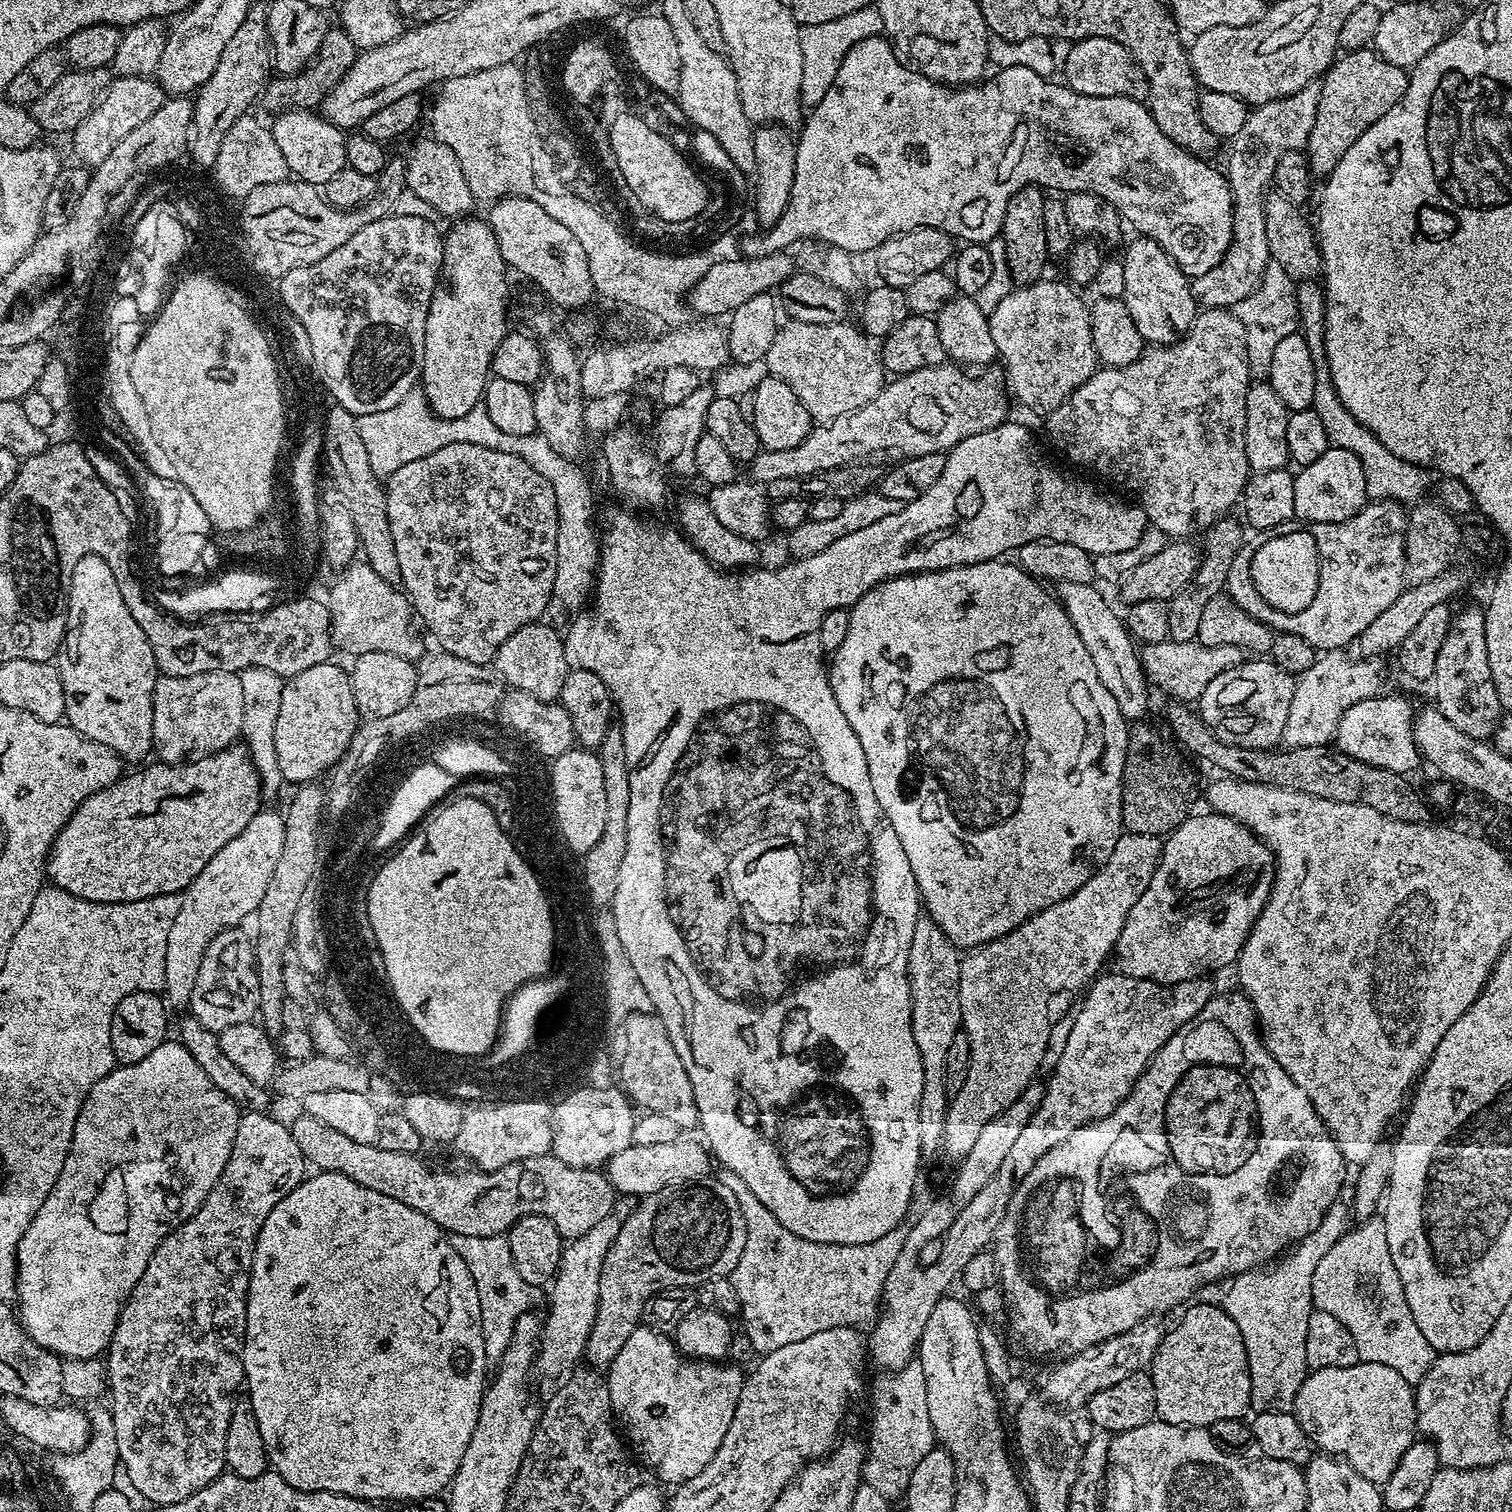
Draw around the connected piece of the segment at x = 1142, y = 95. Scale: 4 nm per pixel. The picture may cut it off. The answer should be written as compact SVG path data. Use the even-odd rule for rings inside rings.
M1086 36L1077 39L1072 46L1073 48L1062 56L1062 72L1064 68L1062 80L1069 88L1073 88L1078 94L1098 98L1125 96L1131 100L1147 101L1146 74L1142 74L1142 66L1138 62L1134 62L1134 58L1130 54L1130 50L1126 50L1126 46L1105 36Z

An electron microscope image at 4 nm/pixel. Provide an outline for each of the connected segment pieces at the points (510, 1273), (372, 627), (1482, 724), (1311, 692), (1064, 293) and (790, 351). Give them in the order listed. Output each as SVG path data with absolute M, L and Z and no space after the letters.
M460 1230L451 1237L454 1250L466 1262L474 1286L478 1286L478 1306L482 1306L482 1342L486 1350L489 1365L499 1365L500 1359L512 1341L514 1326L518 1318L529 1315L539 1298L541 1289L535 1284L526 1282L514 1266L514 1254L510 1254L510 1242L504 1234L473 1234Z
M354 562L335 577L326 595L332 614L332 646L337 653L349 652L355 658L371 652L398 654L398 658L419 661L424 644L412 625L414 609L403 591L396 592L395 583L378 578L367 562Z
M1483 607L1464 608L1453 615L1446 642L1442 642L1442 650L1438 650L1432 680L1436 684L1434 704L1440 709L1446 722L1458 726L1458 730L1462 730L1462 734L1467 736L1488 738L1495 733L1502 709L1494 678L1490 674L1490 658L1486 654Z
M1328 650L1323 654L1317 655L1316 660L1310 666L1310 670L1299 673L1295 677L1296 689L1294 690L1294 702L1290 702L1290 718L1286 718L1286 730L1282 730L1282 744L1285 748L1301 748L1302 746L1325 746L1335 737L1336 731L1338 730L1338 722L1342 722L1342 714L1346 714L1346 710L1350 710L1350 706L1354 706L1358 702L1363 700L1368 700L1372 696L1381 695L1382 688L1380 688L1380 683L1383 682L1384 676L1380 673L1381 661L1376 658L1355 658L1356 660L1351 660L1348 657L1349 653L1344 650Z
M1041 278L1032 284L1013 287L1012 291L1006 294L1006 298L995 307L994 312L988 314L990 338L994 338L999 363L1002 362L1008 367L1006 384L1011 395L1015 399L1017 396L1030 411L1041 414L1053 412L1062 401L1070 398L1070 394L1074 394L1074 390L1078 390L1082 382L1094 375L1098 367L1094 334L1090 330L1089 305L1086 300L1084 304L1083 298L1076 293L1079 291L1071 283L1063 279L1048 279Z
M788 320L777 327L774 343L764 355L763 363L768 364L767 375L782 378L782 382L798 394L798 402L806 406L813 421L827 422L842 418L842 414L850 414L866 406L866 402L870 402L870 398L877 396L884 388L886 373L877 349L873 341L853 324Z

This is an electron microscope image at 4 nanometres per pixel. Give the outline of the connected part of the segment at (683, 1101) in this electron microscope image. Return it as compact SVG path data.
M636 1012L632 1014L627 1023L628 1034L627 1059L624 1059L624 1081L622 1091L637 1109L645 1113L669 1117L680 1129L695 1129L700 1122L698 1106L694 1102L694 1090L690 1086L688 1071L684 1061L674 1050L670 1042L670 1034L666 1034L666 1026L660 1017L647 1012Z

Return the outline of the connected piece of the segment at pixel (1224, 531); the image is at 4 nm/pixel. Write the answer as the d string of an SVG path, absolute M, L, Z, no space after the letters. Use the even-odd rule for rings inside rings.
M1232 519L1218 520L1203 533L1204 544L1202 543L1202 555L1196 571L1196 579L1184 591L1174 594L1174 598L1168 601L1168 609L1170 610L1170 634L1168 639L1174 642L1190 642L1196 639L1198 625L1202 619L1206 602L1210 602L1210 598L1221 595L1225 591L1230 566L1238 554L1240 545L1246 539L1246 532L1241 521Z

